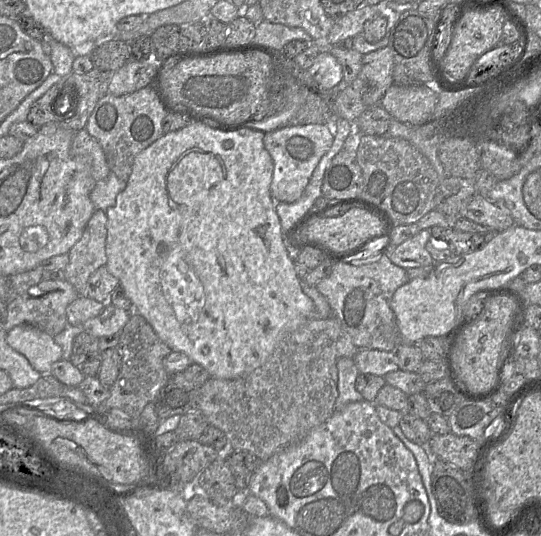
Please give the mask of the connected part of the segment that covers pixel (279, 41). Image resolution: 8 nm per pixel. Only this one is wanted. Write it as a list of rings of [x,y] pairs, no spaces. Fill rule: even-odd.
[[[266,20],[255,25],[255,36],[250,43],[275,52],[280,52],[282,48],[292,40],[302,40],[306,43],[312,43],[313,40],[313,38],[301,28],[271,23]]]

